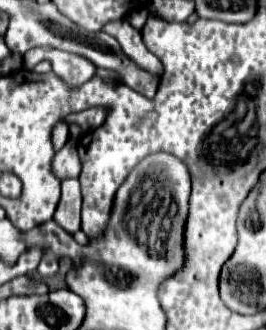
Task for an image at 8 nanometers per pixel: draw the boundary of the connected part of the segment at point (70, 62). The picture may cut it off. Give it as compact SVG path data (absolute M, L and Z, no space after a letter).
M35 47L29 49L23 55L25 61L25 69L31 69L35 63L39 61L49 61L53 65L53 71L71 87L79 87L83 85L89 77L93 77L93 73L97 71L93 67L91 61L87 61L85 57L77 57L73 53L65 53L59 49L43 49L43 47Z

